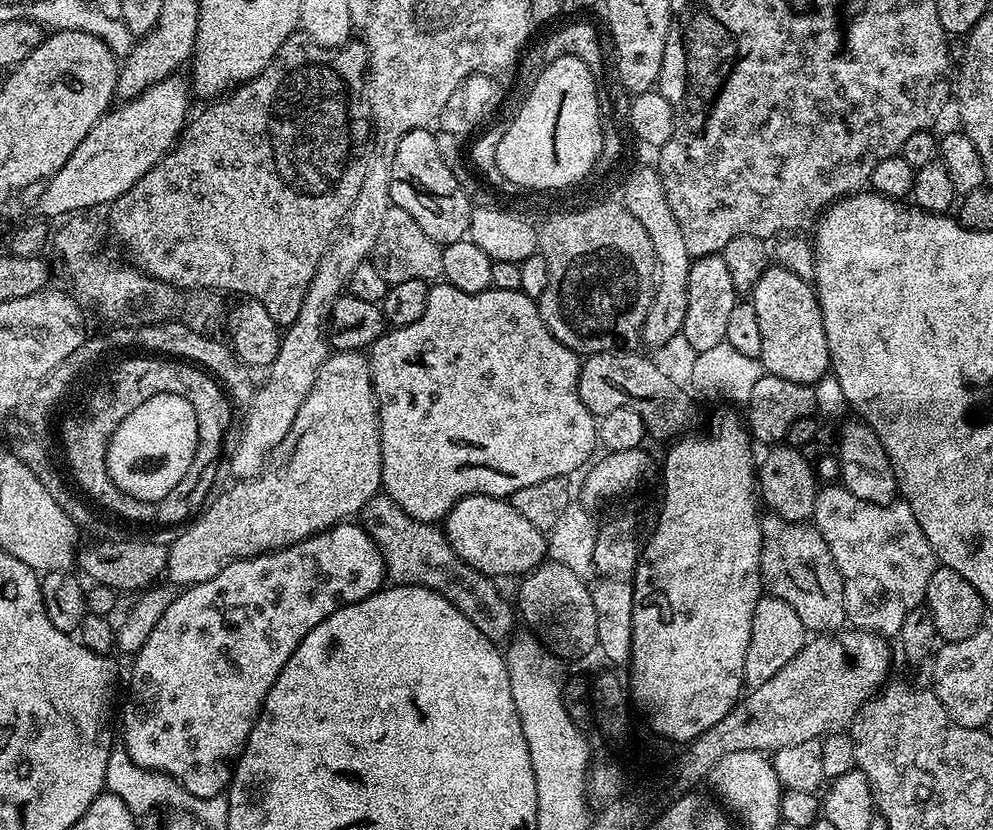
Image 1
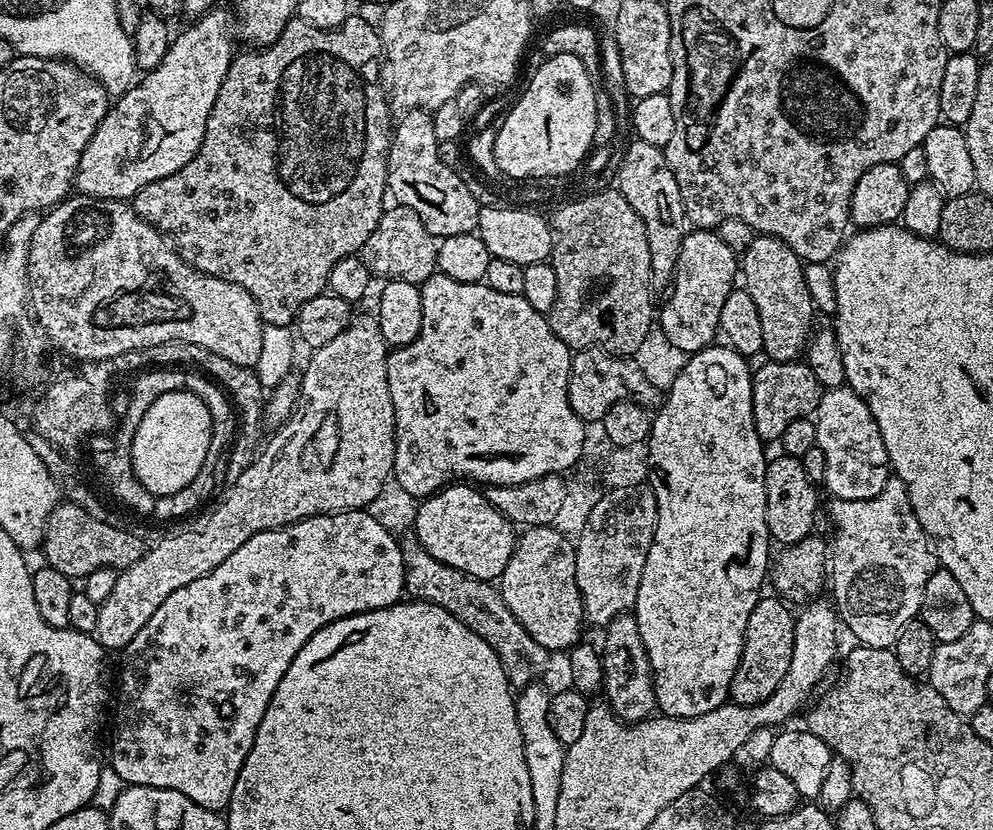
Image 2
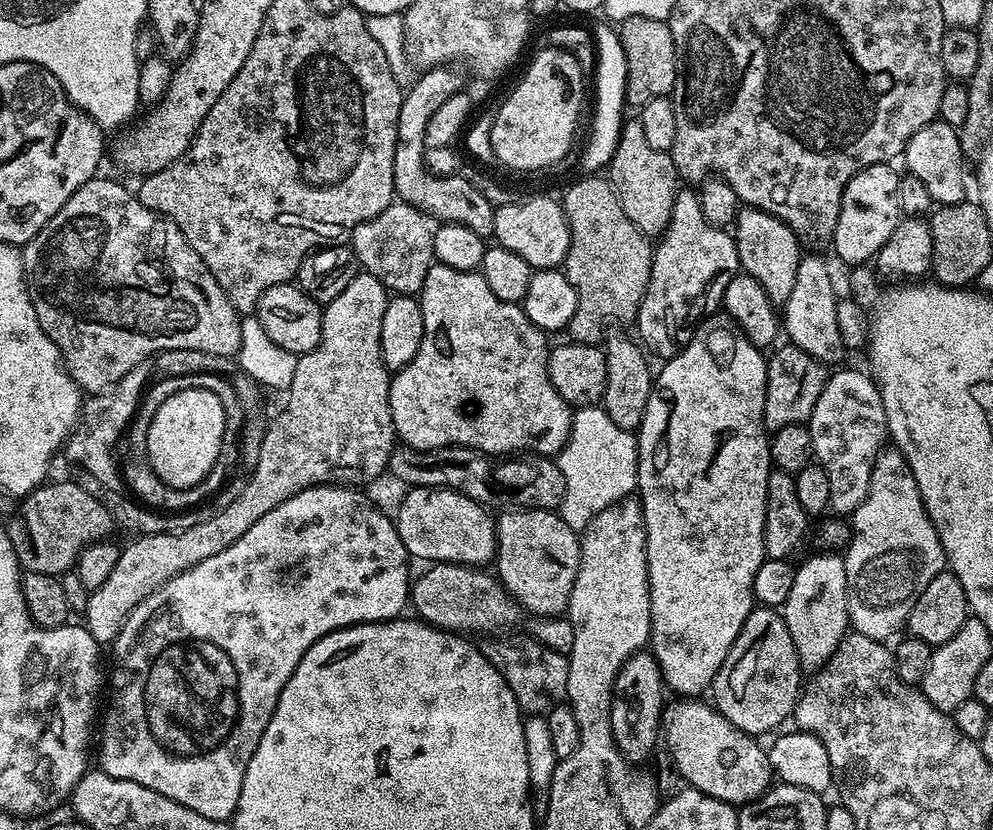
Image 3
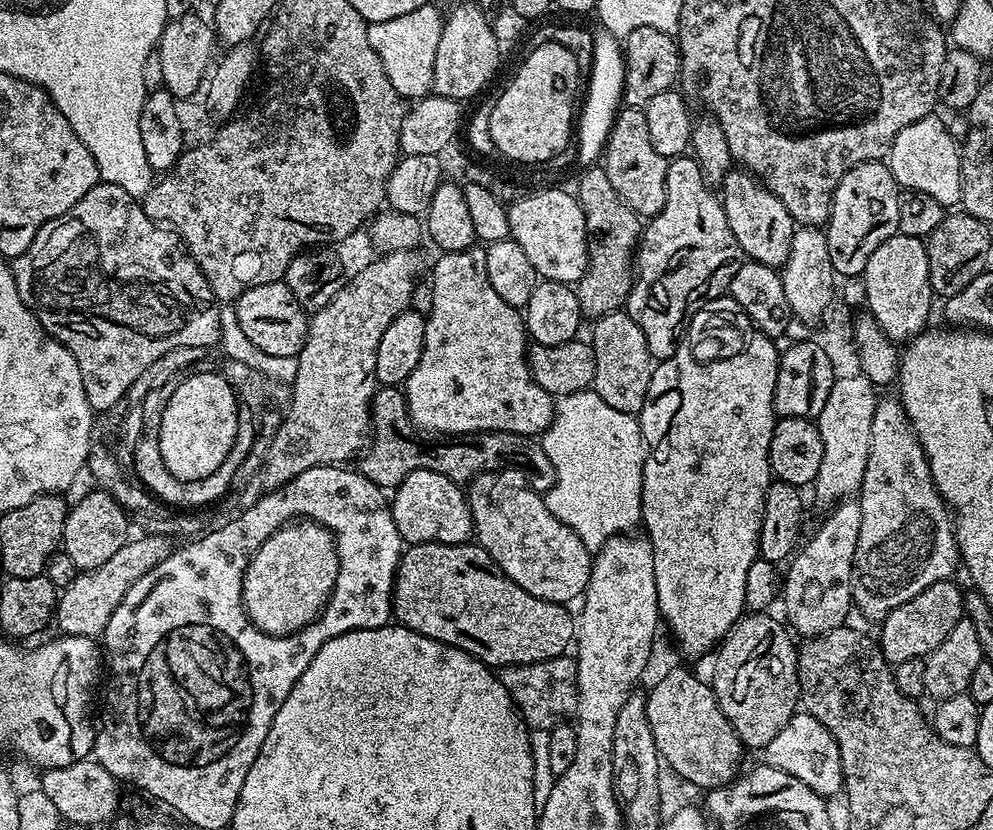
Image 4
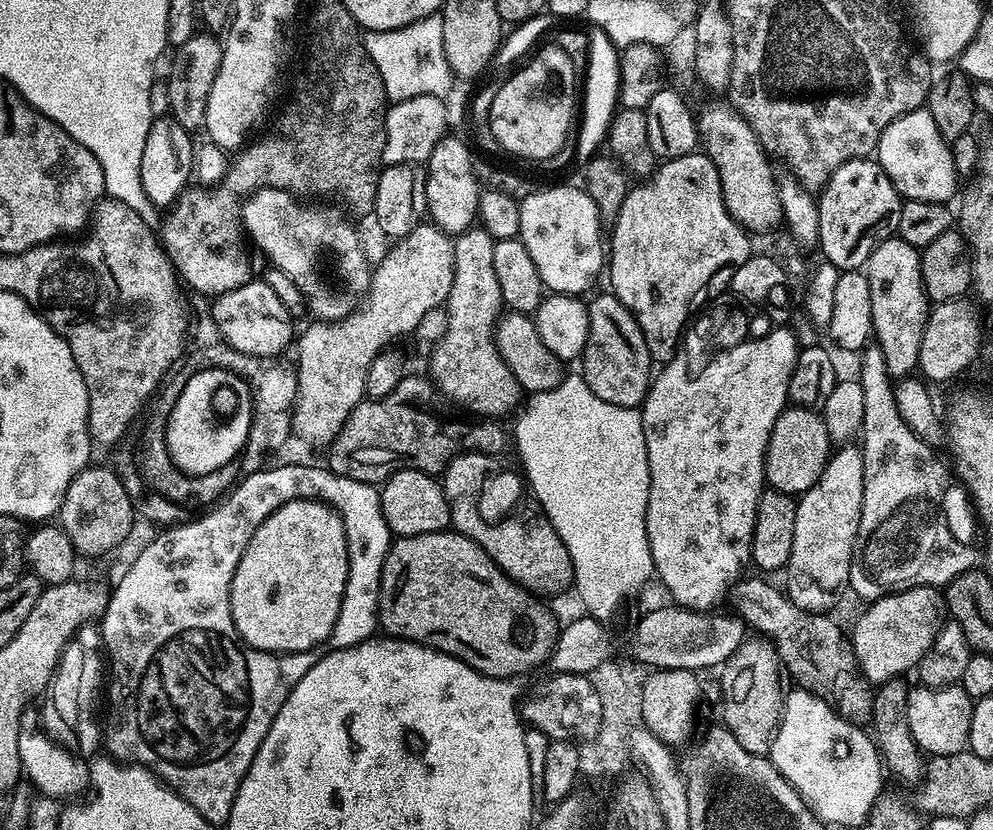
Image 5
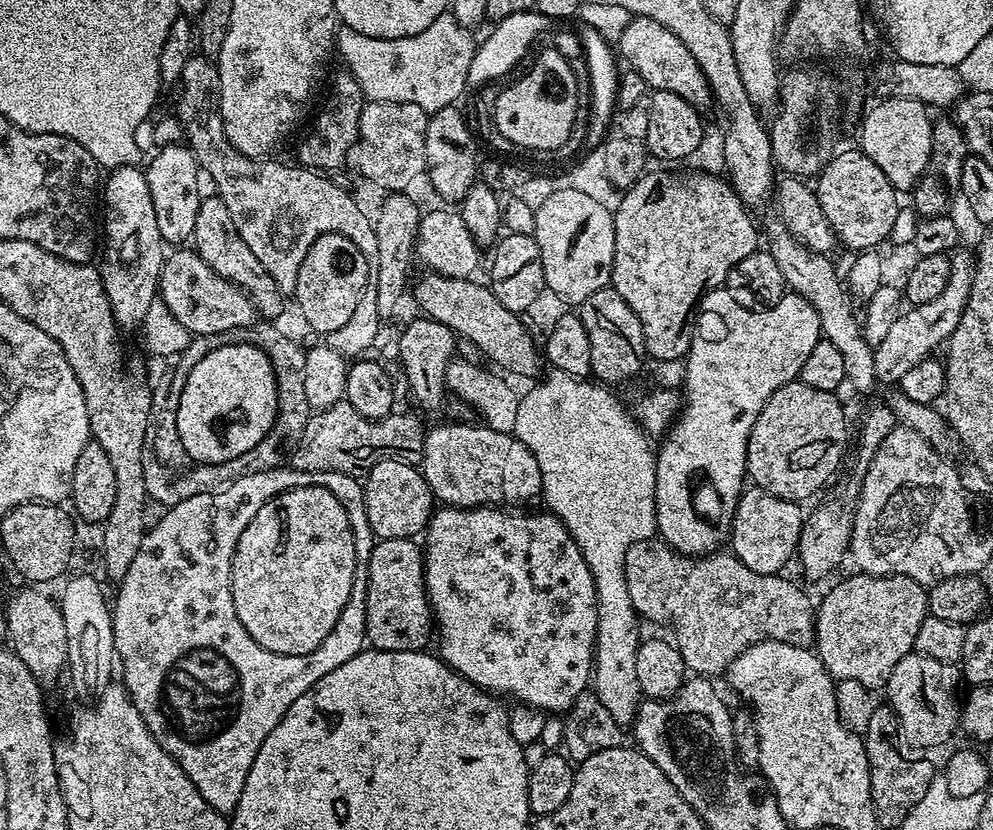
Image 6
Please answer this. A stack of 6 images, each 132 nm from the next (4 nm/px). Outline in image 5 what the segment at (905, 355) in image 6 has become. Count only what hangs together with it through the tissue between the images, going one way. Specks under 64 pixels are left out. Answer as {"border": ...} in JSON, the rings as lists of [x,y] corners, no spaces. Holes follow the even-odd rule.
{"border":[[[841,443],[829,455],[818,482],[796,500],[794,546],[790,546],[786,565],[786,595],[808,612],[828,610],[832,595],[848,584],[864,493],[864,454],[859,443],[852,443]]]}

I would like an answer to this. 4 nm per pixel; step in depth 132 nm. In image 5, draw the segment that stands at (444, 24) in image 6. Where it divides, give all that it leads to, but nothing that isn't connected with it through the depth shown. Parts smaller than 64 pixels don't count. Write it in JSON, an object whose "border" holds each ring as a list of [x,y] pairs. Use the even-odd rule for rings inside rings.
{"border":[[[442,15],[427,16],[405,28],[385,32],[365,31],[362,36],[366,54],[378,66],[385,95],[391,101],[432,95],[443,99],[452,88],[454,73],[442,42]]]}

